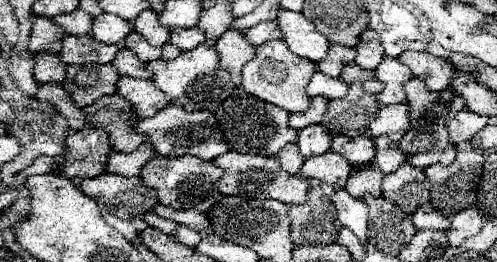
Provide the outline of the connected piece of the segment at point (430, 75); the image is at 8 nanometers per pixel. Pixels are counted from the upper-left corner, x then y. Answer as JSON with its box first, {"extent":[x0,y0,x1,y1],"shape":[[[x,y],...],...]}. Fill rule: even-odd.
{"extent":[398,51,456,91],"shape":[[[404,51],[398,61],[406,65],[414,77],[422,79],[426,83],[428,91],[444,91],[456,73],[456,69],[442,57],[436,57],[432,53],[416,53],[416,51]]]}

